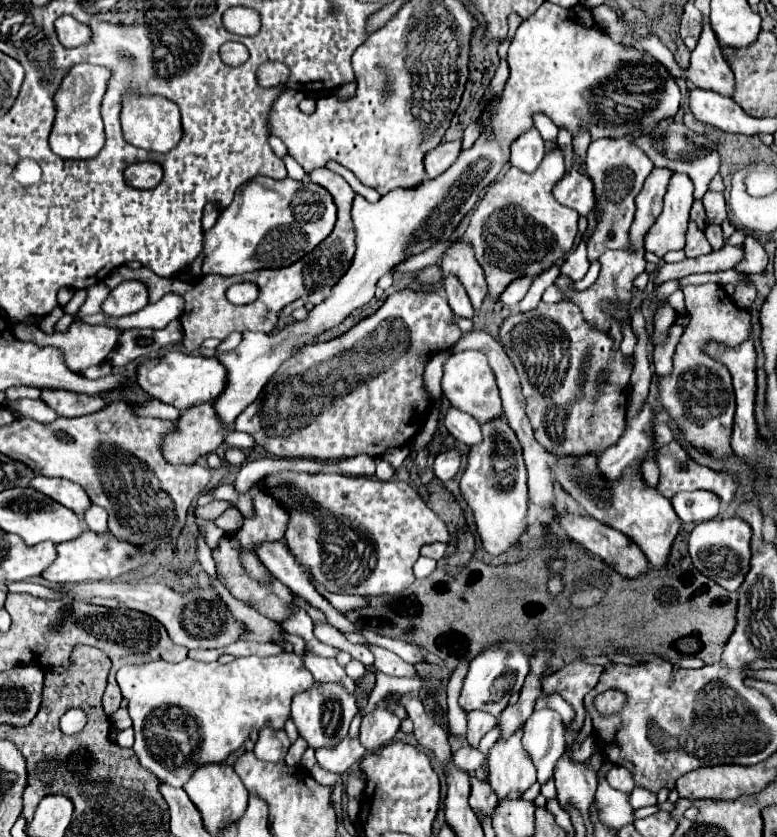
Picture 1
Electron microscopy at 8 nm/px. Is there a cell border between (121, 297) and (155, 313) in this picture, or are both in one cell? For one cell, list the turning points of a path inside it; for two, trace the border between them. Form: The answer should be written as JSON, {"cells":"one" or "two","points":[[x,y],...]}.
{"cells":"two","points":[[101,312],[108,317],[119,318],[135,314],[136,312],[143,310],[146,306],[149,306],[149,304]]}

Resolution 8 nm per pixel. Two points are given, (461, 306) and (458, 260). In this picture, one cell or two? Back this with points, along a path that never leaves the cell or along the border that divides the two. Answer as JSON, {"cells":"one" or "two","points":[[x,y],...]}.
{"cells":"two","points":[[446,275],[454,274],[455,277],[458,277],[458,280],[464,285],[475,310]]}

